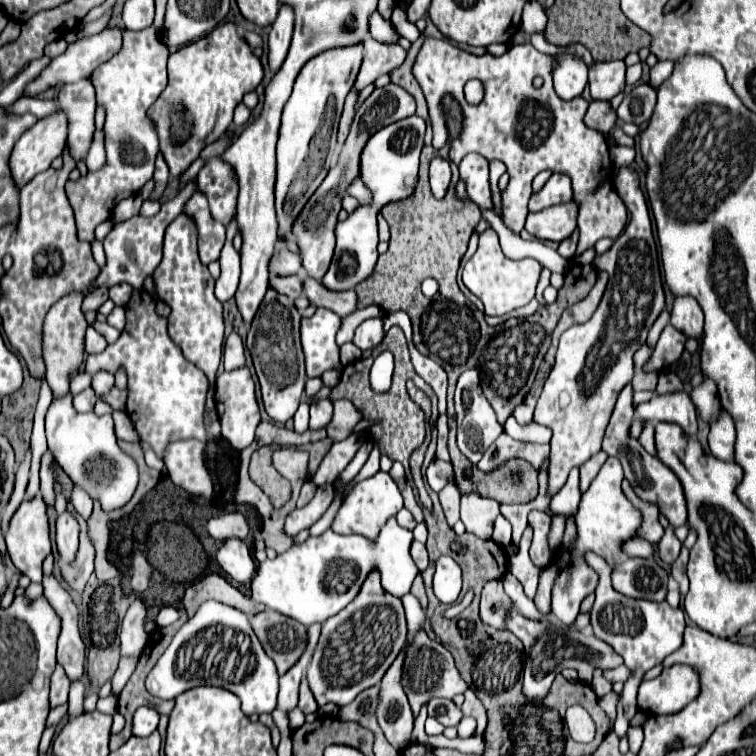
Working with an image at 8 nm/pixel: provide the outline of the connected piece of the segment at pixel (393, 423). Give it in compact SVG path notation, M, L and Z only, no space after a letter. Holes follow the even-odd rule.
M392 326L386 332L382 344L376 350L378 352L390 350L394 354L394 376L392 376L392 386L390 386L388 392L378 394L370 388L368 374L370 374L370 366L372 366L372 360L374 360L374 356L370 356L370 358L360 358L356 362L350 362L348 366L344 366L340 384L334 386L330 394L344 394L344 398L348 398L358 408L358 412L362 412L364 420L376 422L374 426L368 428L368 438L372 440L372 444L376 444L380 448L380 454L386 454L393 461L401 462L405 468L406 477L412 478L409 465L410 456L408 456L406 462L398 460L398 448L416 448L416 424L424 424L424 412L410 400L410 396L406 392L406 380L410 376L414 376L414 368L410 368L408 346L406 346L404 332L401 328ZM416 412L418 412L418 416L416 416ZM416 418L422 418L422 422L416 422ZM394 432L398 432L398 436L394 436Z

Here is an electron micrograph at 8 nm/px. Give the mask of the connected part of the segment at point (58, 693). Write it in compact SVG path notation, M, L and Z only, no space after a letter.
M56 664L52 676L50 676L50 706L58 706L68 702L68 676L60 664Z

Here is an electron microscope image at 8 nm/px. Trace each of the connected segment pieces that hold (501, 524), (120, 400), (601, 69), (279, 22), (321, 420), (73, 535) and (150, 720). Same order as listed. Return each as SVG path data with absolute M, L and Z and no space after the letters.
M500 514L494 522L494 534L492 534L492 540L500 546L508 546L512 542L512 526L510 522Z
M112 386L104 396L100 396L102 402L110 404L114 410L126 410L126 398L128 398L128 390L120 390L116 386Z
M622 60L614 62L594 62L588 66L588 88L594 100L610 100L624 90L626 64Z
M282 4L272 24L270 40L268 40L268 58L272 72L276 72L282 66L282 60L286 58L292 40L292 30L294 30L294 10L288 4Z
M320 400L310 406L310 430L322 430L332 422L332 402Z
M64 510L56 518L56 546L58 552L62 552L62 562L68 564L68 560L74 558L78 550L78 536L80 536L78 520L72 516L72 512Z
M146 706L138 708L132 718L132 736L140 736L140 738L150 736L150 732L154 732L158 726L158 718L160 718L158 712L154 712L152 708Z

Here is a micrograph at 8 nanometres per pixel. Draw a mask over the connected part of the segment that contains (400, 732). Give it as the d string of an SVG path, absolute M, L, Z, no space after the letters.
M404 652L394 660L382 678L382 700L378 704L378 722L384 730L386 740L394 748L410 744L414 714L410 710L408 698L400 686L400 674L404 664Z

